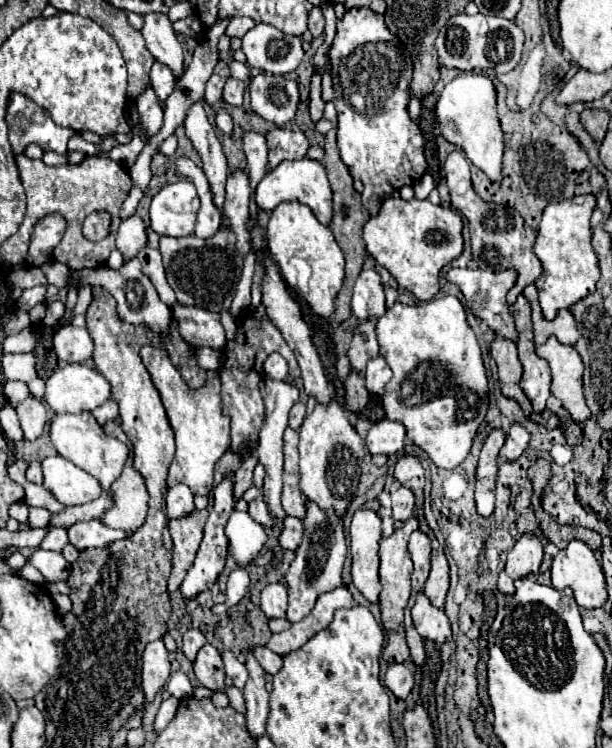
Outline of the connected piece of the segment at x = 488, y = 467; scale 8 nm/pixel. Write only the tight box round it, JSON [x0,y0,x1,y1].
[477,428,505,516]

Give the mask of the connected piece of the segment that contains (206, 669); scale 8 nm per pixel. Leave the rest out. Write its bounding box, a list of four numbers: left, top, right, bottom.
[193,644,225,692]

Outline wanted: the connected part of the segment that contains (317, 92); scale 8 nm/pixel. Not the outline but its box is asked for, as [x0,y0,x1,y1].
[311,72,325,122]

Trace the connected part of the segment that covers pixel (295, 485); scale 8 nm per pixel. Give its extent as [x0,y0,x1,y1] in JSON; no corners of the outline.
[283,428,305,520]

